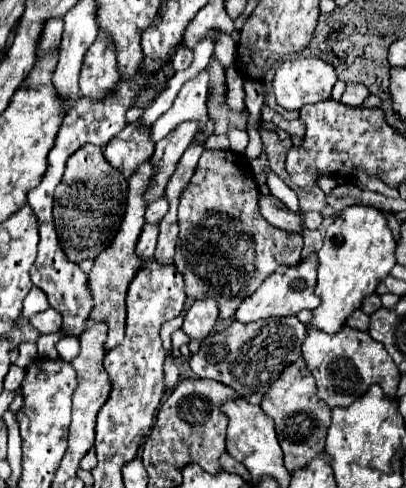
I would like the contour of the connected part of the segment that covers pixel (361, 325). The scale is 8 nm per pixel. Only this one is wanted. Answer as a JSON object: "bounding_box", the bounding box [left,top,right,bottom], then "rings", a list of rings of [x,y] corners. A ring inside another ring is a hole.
{"bounding_box":[346,309,370,331],"rings":[[[358,309],[358,313],[354,313],[354,317],[350,317],[350,321],[346,325],[352,329],[358,329],[358,331],[368,331],[370,317],[362,309]]]}

